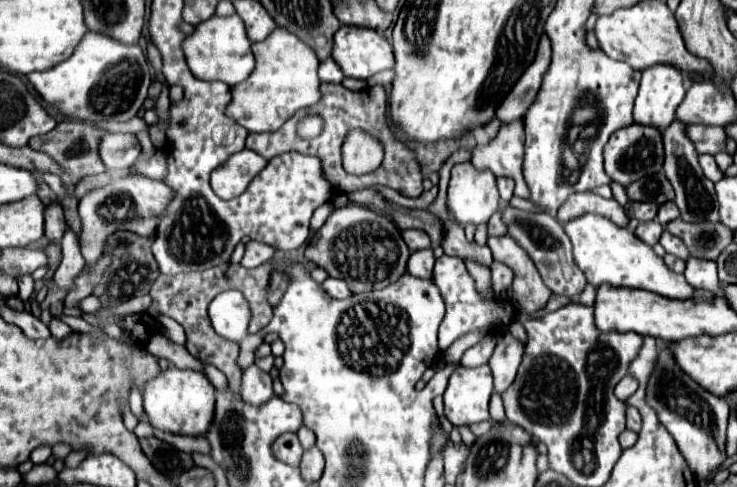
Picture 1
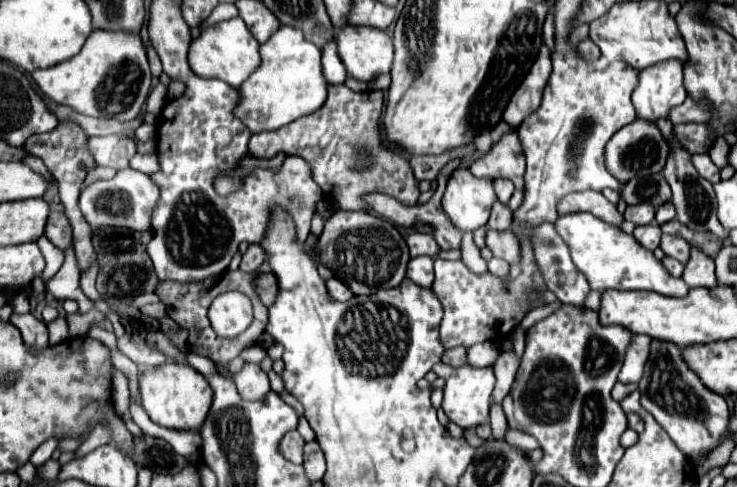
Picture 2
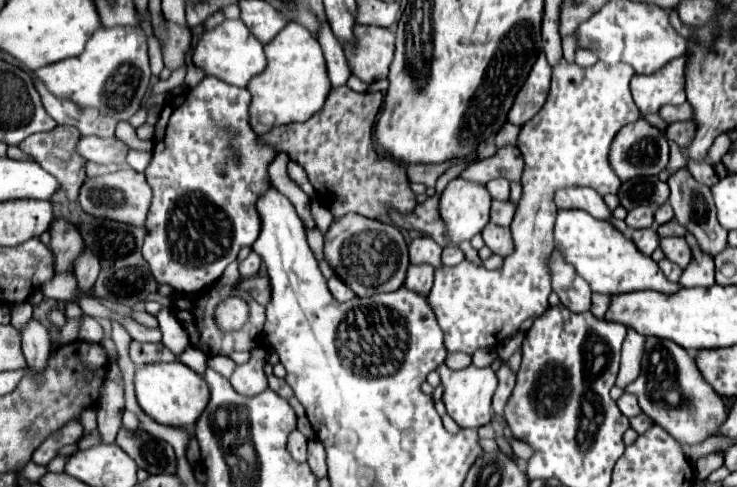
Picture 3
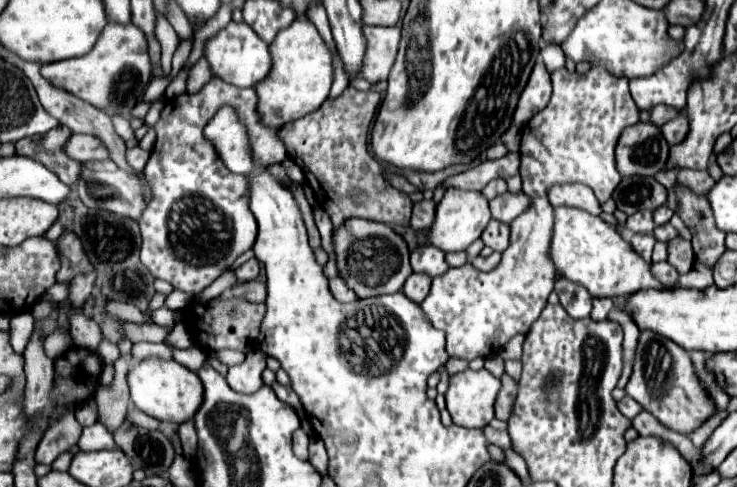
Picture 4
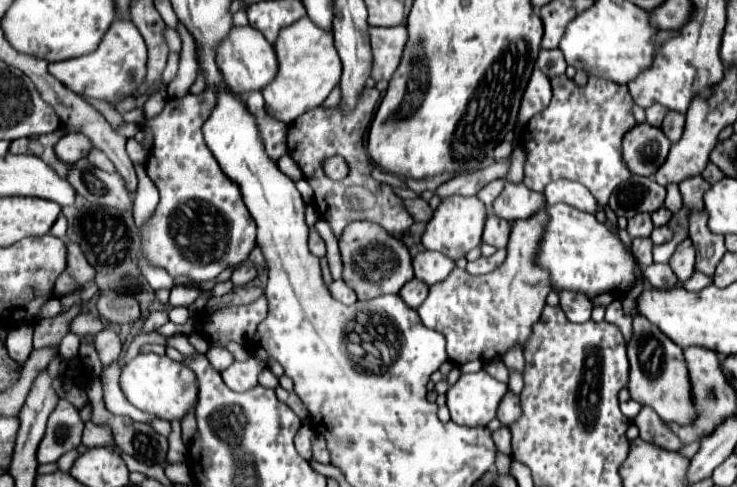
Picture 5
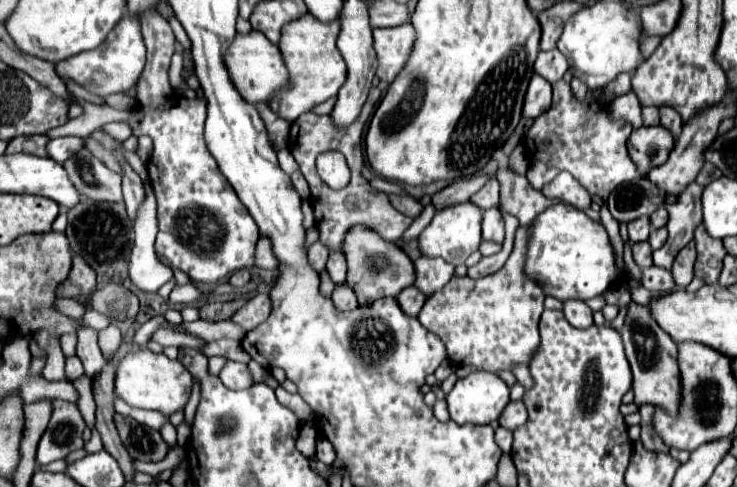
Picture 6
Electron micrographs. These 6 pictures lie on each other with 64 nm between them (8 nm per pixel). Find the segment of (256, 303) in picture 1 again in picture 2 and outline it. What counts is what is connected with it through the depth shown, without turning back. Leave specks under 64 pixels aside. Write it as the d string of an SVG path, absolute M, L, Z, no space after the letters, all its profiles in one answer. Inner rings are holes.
M236 270L236 272L222 272L214 278L208 278L200 284L178 284L178 282L160 282L158 284L158 290L156 294L160 296L160 300L164 302L166 306L166 314L178 322L184 330L188 330L188 348L192 352L198 352L200 356L206 356L214 362L228 362L232 358L236 358L244 348L252 346L260 334L264 332L264 326L268 322L268 308L258 300L258 296L254 294L254 288L252 288L252 274L246 274L242 270ZM226 290L240 290L242 294L246 294L250 300L252 300L252 306L254 306L254 320L252 324L248 326L246 332L238 334L236 338L220 338L216 336L216 332L210 328L210 320L208 320L208 308L212 304L212 298L216 298L218 294L226 292Z

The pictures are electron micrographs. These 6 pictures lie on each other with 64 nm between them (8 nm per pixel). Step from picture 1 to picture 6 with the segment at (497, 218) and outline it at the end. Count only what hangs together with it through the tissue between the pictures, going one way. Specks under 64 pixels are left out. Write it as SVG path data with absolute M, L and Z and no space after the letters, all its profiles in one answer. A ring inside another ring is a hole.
M510 166L498 168L496 180L500 182L500 206L516 216L522 228L528 228L532 220L556 200L548 200L542 192L534 190L526 176L516 174Z

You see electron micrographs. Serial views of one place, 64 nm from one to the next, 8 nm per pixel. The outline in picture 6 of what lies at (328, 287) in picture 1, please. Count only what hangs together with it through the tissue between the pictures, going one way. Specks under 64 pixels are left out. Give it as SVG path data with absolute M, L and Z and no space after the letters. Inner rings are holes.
M336 286L336 288L334 288L332 302L334 302L334 306L340 308L342 312L350 312L350 310L356 310L356 308L358 308L356 294L354 294L350 288L346 288L346 286Z

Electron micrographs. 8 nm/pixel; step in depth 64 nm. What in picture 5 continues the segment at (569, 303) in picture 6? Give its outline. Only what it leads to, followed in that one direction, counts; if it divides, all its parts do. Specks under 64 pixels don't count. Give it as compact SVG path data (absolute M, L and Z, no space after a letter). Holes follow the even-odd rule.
M560 292L560 306L564 314L570 318L570 322L576 322L576 324L588 322L590 312L594 308L592 302L584 298L584 294L578 294L578 292Z

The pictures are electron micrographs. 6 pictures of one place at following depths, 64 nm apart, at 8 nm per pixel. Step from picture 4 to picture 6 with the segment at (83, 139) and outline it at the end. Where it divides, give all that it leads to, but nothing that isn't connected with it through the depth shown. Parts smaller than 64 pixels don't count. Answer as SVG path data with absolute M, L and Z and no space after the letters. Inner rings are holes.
M64 136L64 138L54 138L46 144L46 152L52 160L56 162L64 162L68 160L72 154L76 154L76 150L80 150L84 146L82 138L76 138L76 136Z

